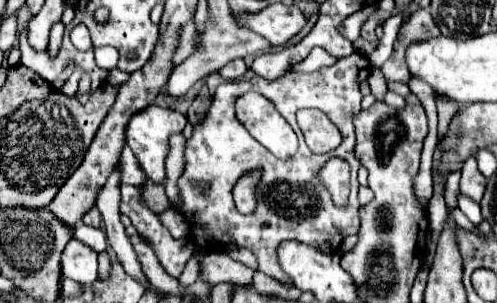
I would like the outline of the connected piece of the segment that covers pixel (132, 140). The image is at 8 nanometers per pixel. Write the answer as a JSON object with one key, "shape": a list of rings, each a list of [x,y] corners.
{"shape":[[[149,105],[145,111],[131,117],[131,121],[127,125],[127,145],[133,149],[145,175],[153,183],[165,181],[165,157],[169,153],[169,137],[173,133],[181,133],[185,129],[185,125],[187,125],[185,115],[181,115],[179,111],[173,111],[173,109],[157,107],[157,105]]]}

